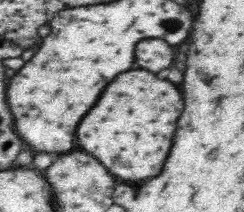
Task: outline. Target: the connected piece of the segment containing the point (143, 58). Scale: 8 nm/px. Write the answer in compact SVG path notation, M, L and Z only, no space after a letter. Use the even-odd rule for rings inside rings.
M144 40L136 46L136 64L150 72L162 72L164 68L172 66L174 48L164 40Z

